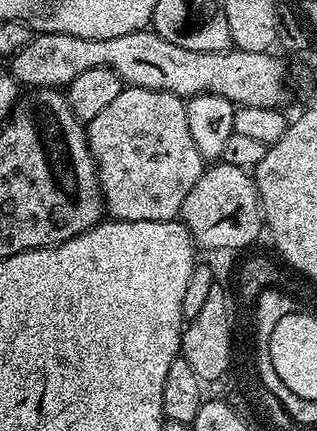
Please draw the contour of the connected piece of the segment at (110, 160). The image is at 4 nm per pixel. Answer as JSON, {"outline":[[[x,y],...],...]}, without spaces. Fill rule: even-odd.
{"outline":[[[124,86],[118,98],[114,98],[114,102],[110,102],[98,118],[87,121],[88,149],[96,160],[100,193],[104,196],[104,207],[111,219],[162,222],[179,217],[186,196],[206,169],[202,154],[198,154],[198,146],[194,146],[194,138],[190,138],[190,125],[186,123],[187,109],[187,103],[181,97],[166,90]]]}

